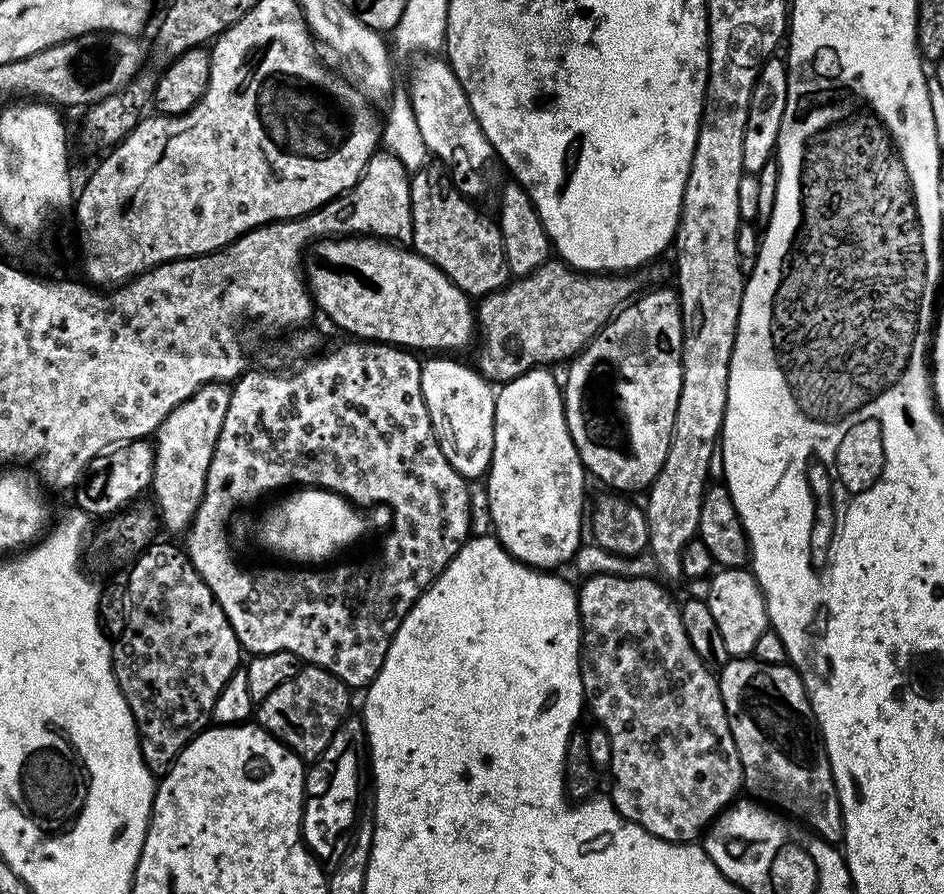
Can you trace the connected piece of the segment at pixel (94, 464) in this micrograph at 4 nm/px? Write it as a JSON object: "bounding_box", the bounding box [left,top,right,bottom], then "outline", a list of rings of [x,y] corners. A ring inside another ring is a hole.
{"bounding_box":[74,439,156,518],"outline":[[[147,439],[130,440],[105,452],[103,456],[95,456],[74,492],[78,508],[92,518],[109,518],[135,505],[143,497],[140,495],[151,489],[155,457],[156,449]]]}

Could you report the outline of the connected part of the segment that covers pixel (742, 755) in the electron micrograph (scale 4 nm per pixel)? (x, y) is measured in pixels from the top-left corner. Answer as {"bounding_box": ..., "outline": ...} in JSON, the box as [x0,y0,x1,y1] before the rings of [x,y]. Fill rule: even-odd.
{"bounding_box":[718,659,843,845],"outline":[[[729,659],[728,665],[718,672],[722,702],[726,706],[730,730],[734,734],[734,746],[738,746],[738,758],[742,762],[747,795],[803,822],[827,844],[843,845],[842,806],[834,774],[830,770],[830,758],[826,754],[824,739],[816,726],[816,715],[812,713],[812,704],[808,700],[808,692],[804,689],[800,673],[787,662],[771,664],[768,660],[756,659]]]}

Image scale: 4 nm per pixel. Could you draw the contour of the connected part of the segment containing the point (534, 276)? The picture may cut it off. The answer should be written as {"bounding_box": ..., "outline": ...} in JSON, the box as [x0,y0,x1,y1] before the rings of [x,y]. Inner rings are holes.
{"bounding_box":[474,262,638,382],"outline":[[[547,262],[535,272],[532,272],[526,276],[522,276],[513,279],[511,282],[504,285],[496,292],[490,293],[490,295],[483,297],[479,301],[478,307],[475,309],[474,315],[478,325],[478,344],[480,340],[480,353],[476,356],[474,361],[475,367],[478,369],[481,376],[487,378],[492,382],[507,382],[518,378],[522,374],[526,374],[532,368],[539,368],[541,366],[555,365],[555,360],[567,361],[569,358],[580,352],[586,345],[591,343],[593,339],[604,329],[605,324],[637,295],[638,289],[636,289],[635,275],[632,274],[589,274],[579,271],[574,268],[569,268],[567,264],[563,262]]]}

